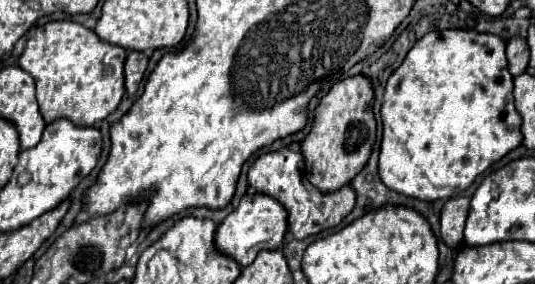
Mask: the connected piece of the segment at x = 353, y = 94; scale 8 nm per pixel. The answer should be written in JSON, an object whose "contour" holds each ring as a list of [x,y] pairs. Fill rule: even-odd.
{"contour":[[[352,76],[336,82],[314,110],[312,130],[300,144],[306,162],[306,176],[320,192],[334,192],[350,184],[364,168],[376,142],[376,120],[372,112],[374,90],[366,76]]]}

